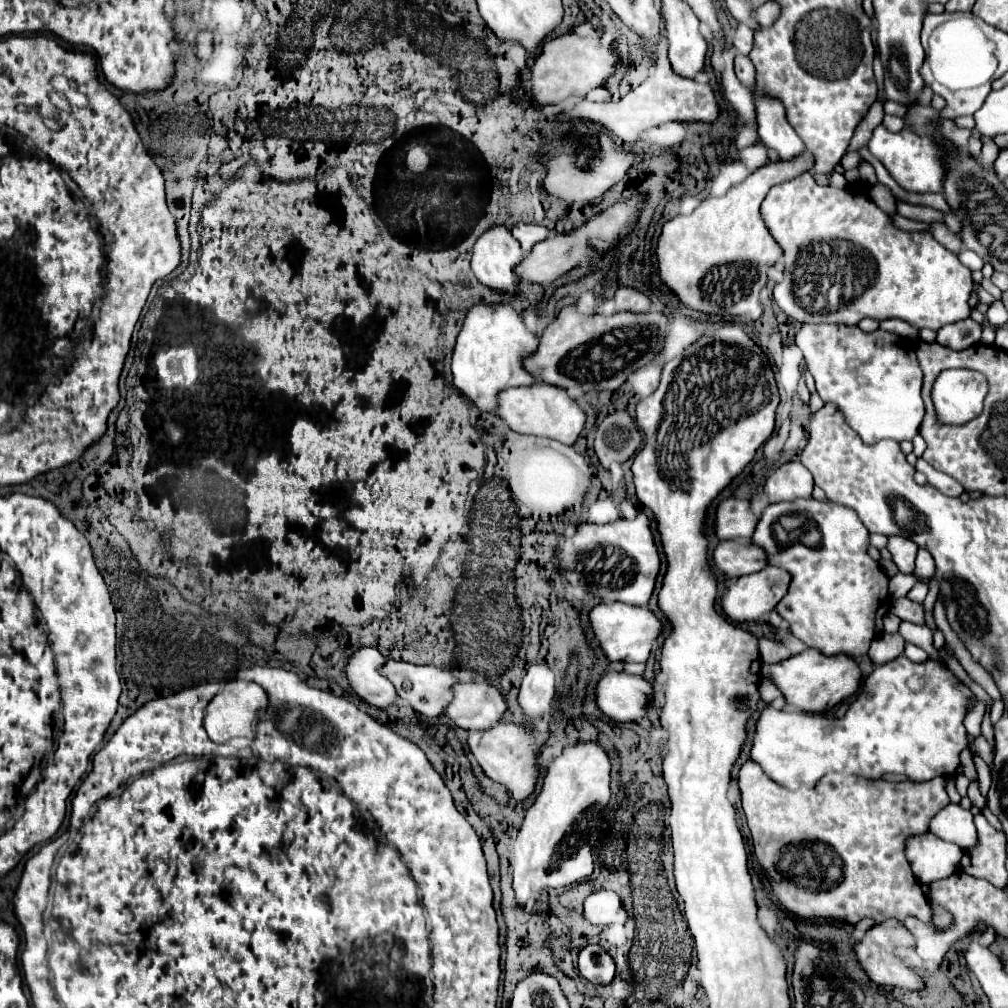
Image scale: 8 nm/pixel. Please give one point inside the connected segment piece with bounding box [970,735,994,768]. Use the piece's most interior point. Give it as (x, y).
(981, 746)

